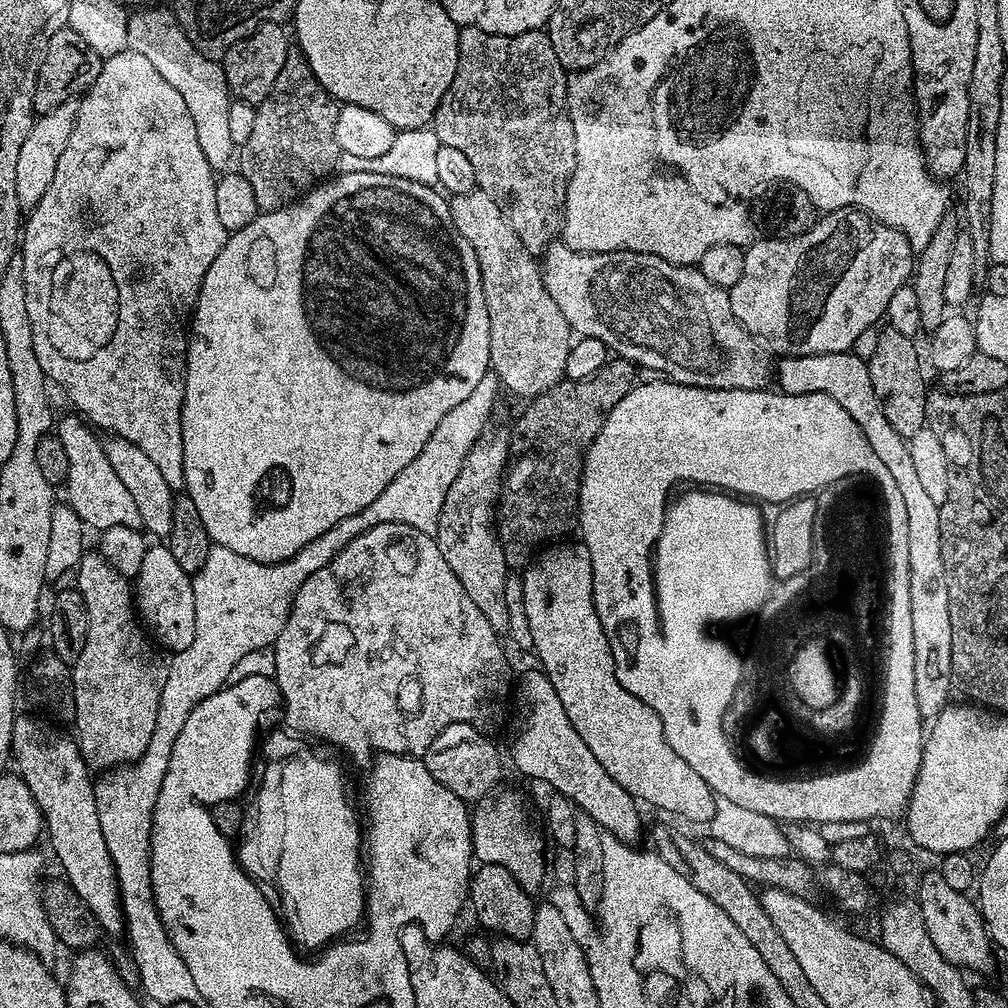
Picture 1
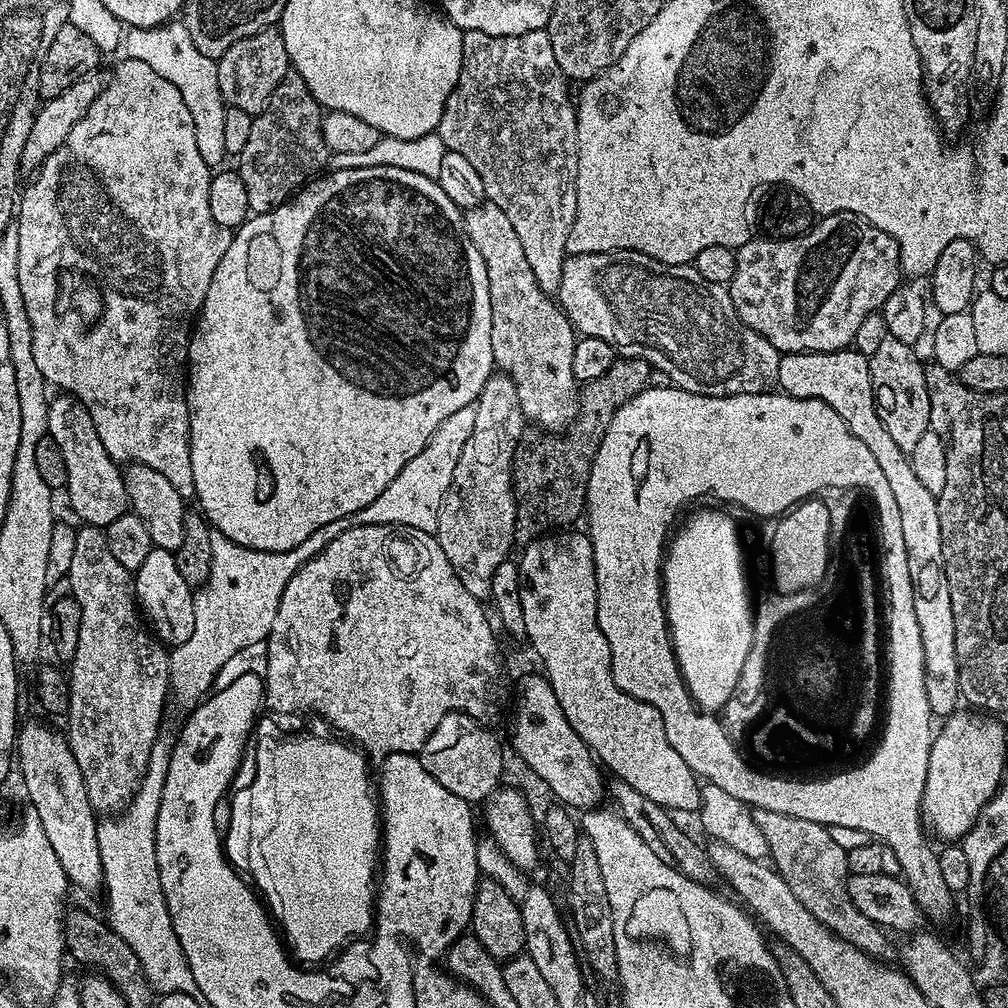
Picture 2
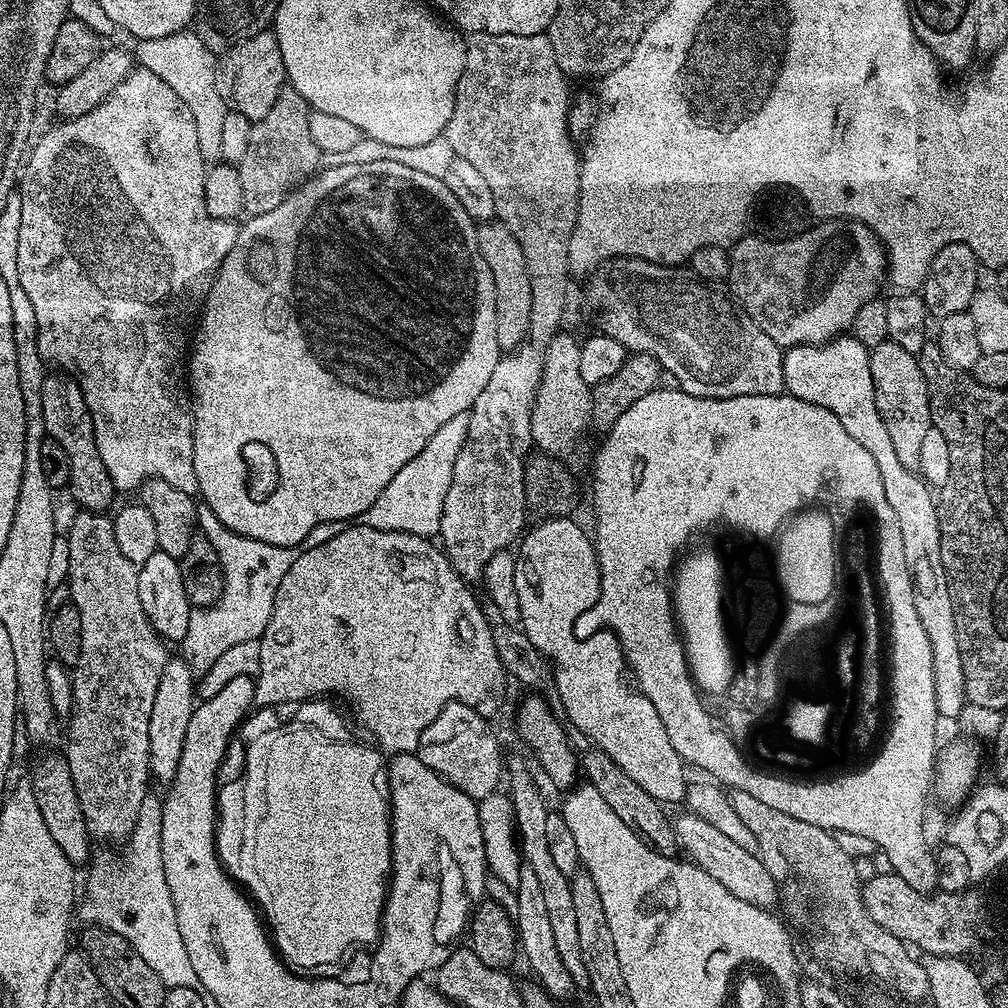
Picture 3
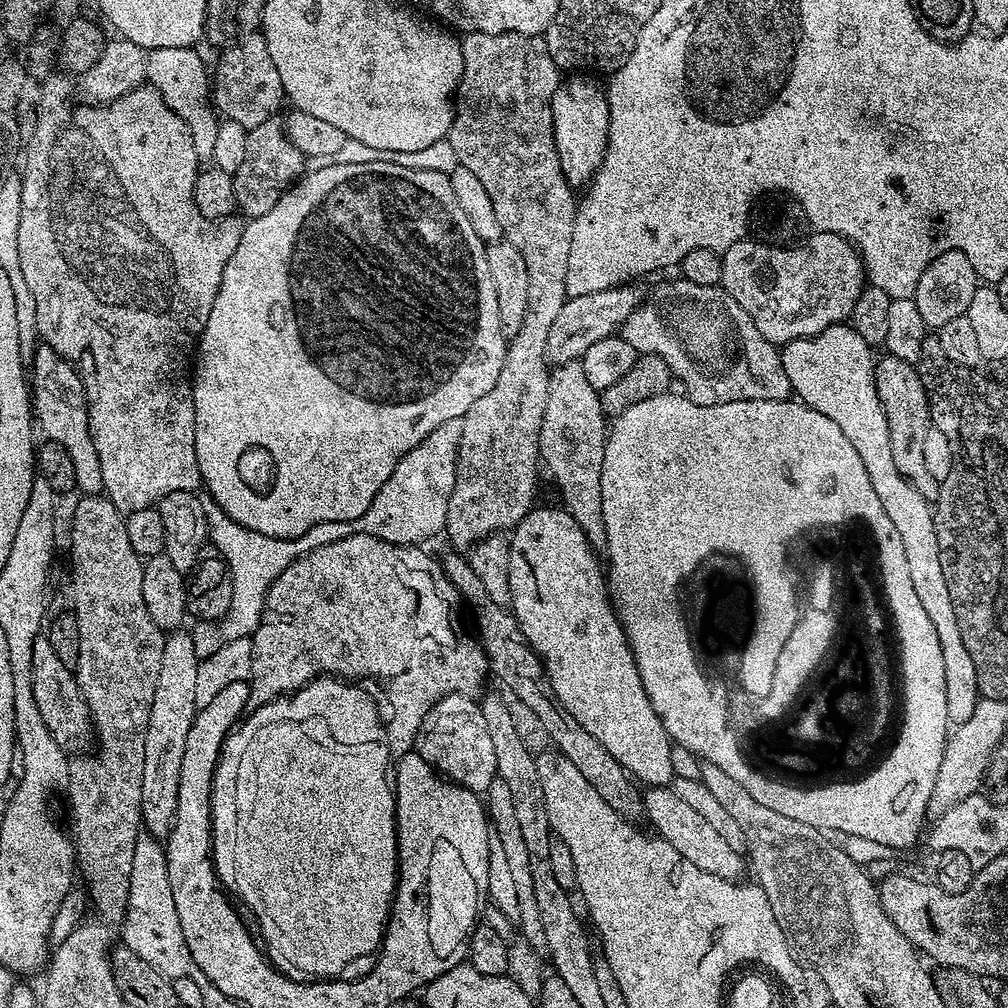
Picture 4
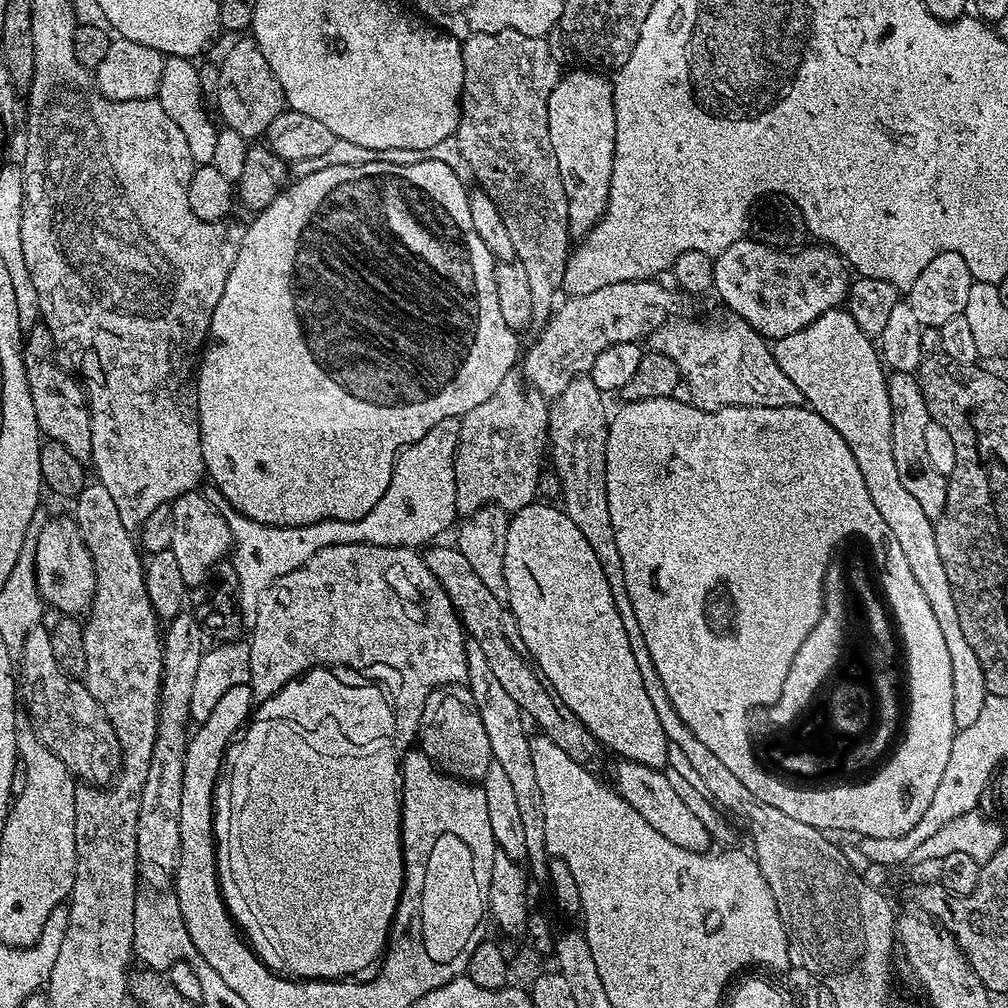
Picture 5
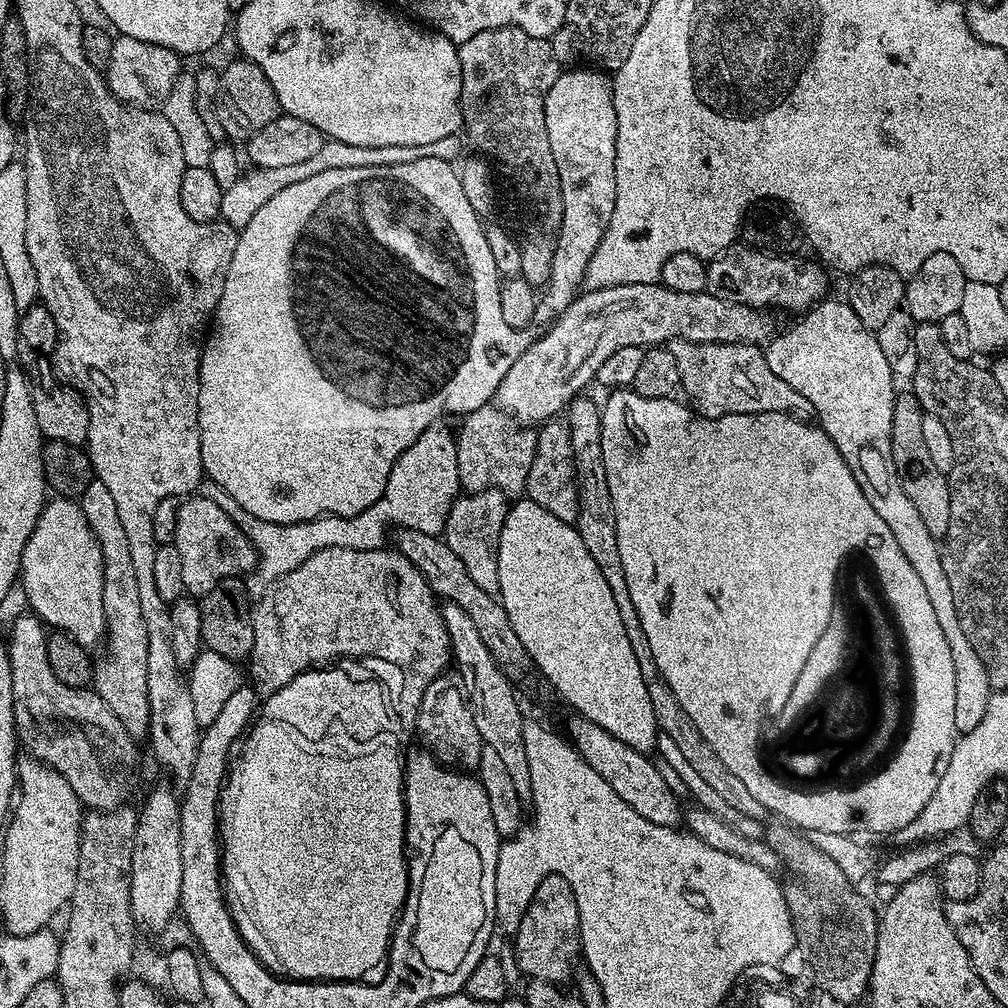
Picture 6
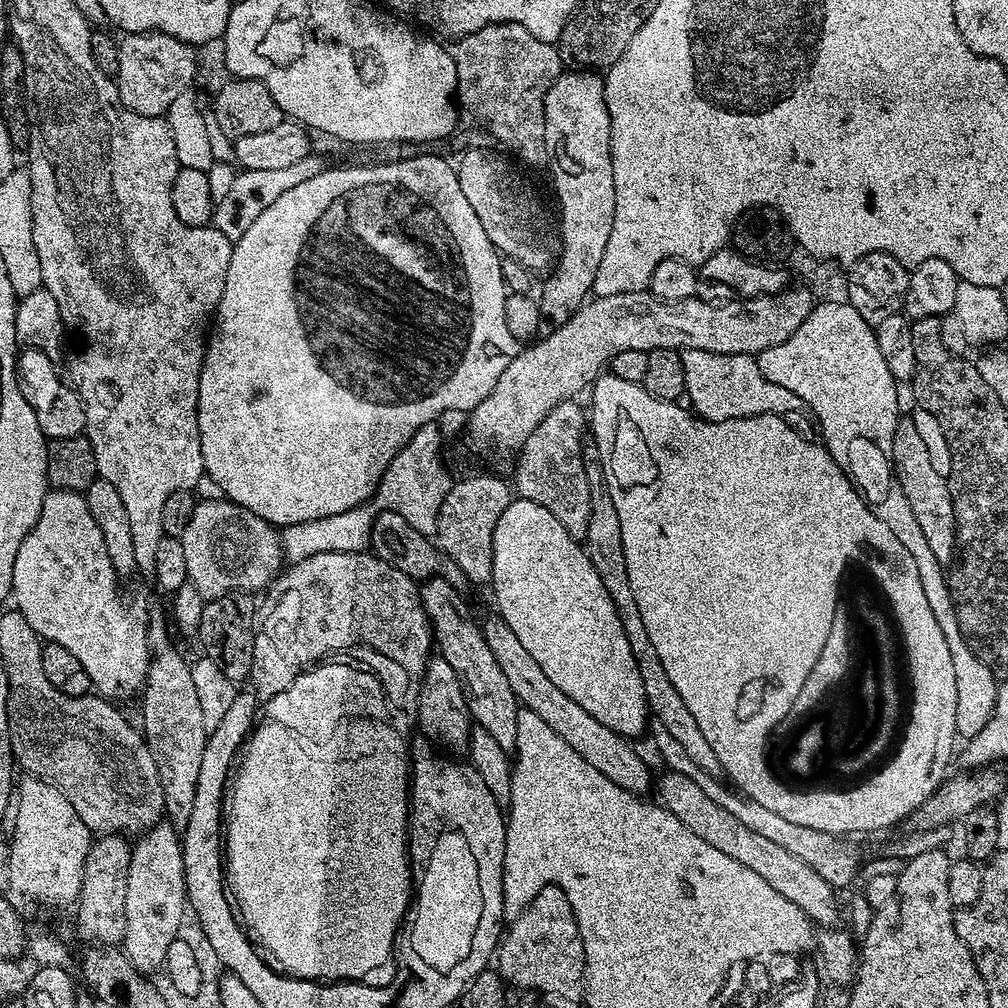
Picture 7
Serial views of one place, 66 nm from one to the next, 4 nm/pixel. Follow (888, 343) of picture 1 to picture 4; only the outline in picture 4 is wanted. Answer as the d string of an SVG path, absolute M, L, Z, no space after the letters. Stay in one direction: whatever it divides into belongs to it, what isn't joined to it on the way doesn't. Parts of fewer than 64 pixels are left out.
M887 354L875 361L876 389L882 402L882 410L886 414L886 426L890 426L890 455L894 458L894 466L898 466L898 474L922 494L929 502L934 502L940 493L940 481L930 474L924 456L924 439L926 430L934 427L932 415L928 409L926 390L922 386L922 378L916 372L916 366L910 362L902 362L902 358L894 358Z

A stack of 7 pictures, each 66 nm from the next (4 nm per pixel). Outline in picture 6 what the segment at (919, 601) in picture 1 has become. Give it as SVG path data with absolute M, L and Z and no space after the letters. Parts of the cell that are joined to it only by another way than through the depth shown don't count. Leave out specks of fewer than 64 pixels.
M825 298L820 303L813 304L797 320L800 321L793 328L786 329L784 333L781 331L767 341L764 348L766 366L770 366L770 370L774 370L774 374L778 374L778 378L782 378L782 382L790 382L790 386L794 386L794 390L798 390L798 394L802 394L802 398L806 398L806 402L810 402L819 427L823 428L825 434L832 439L834 446L838 446L838 454L842 454L842 458L846 458L846 466L850 466L858 486L862 486L862 494L866 494L866 502L870 502L870 506L874 506L874 511L881 516L882 522L886 522L886 527L894 533L894 538L898 538L898 546L902 546L902 554L906 554L910 566L914 566L918 579L922 581L922 586L926 586L926 594L930 597L930 602L934 606L934 614L938 617L938 626L942 626L942 634L946 634L946 643L950 646L950 658L954 658L954 726L957 733L960 734L974 730L974 726L978 726L978 722L982 722L982 714L986 714L986 706L990 702L994 689L990 686L990 678L986 678L986 666L982 666L982 658L978 658L978 654L974 654L974 646L970 646L970 638L966 638L966 634L962 634L962 626L958 622L958 614L954 610L954 594L950 590L949 580L946 579L946 570L942 570L942 558L940 557L940 547L937 539L930 534L930 530L926 530L922 517L918 515L918 509L911 504L910 498L906 498L906 490L902 490L902 482L898 478L898 470L894 466L892 447L890 446L890 426L894 422L894 402L898 395L898 389L892 385L894 377L889 364L886 363L886 357L882 354L882 346L878 346L875 331L862 326L861 319L858 318L857 314L854 314L854 310L843 299L831 300L831 298Z

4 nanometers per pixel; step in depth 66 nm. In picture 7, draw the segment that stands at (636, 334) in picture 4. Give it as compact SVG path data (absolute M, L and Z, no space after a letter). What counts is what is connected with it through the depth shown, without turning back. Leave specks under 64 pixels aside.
M685 348L680 357L686 374L684 390L690 392L692 412L702 420L729 420L762 414L787 417L788 412L805 411L804 400L798 398L798 394L764 377L756 356L714 354L710 350Z

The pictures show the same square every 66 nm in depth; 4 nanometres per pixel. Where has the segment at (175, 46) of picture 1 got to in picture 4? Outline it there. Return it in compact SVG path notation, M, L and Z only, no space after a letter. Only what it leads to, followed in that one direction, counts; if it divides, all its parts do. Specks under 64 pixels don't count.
M195 47L190 48L153 48L148 52L148 79L147 83L156 88L176 114L186 122L190 130L190 139L194 142L194 154L198 154L201 162L213 159L215 134L218 123L218 113L212 99L212 85L210 83L210 68L204 65L202 57L196 53Z

